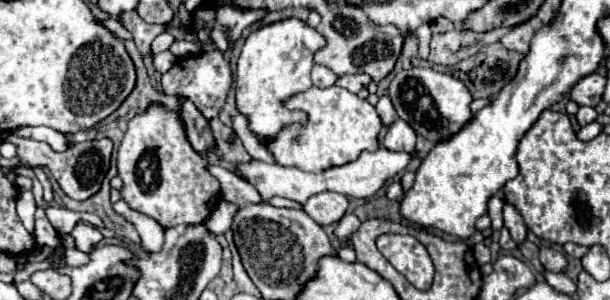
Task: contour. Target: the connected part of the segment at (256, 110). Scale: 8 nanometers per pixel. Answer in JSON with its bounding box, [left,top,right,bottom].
[237,18,327,136]

